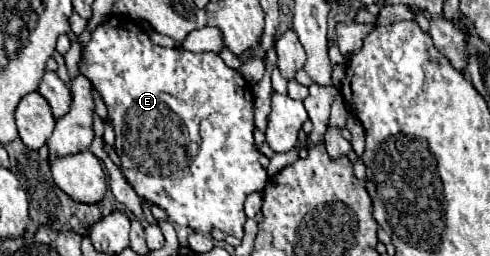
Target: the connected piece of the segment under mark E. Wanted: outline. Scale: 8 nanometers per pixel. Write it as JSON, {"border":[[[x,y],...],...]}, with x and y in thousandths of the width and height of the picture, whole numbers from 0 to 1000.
{"border":[[[227,63],[218,86],[210,86],[206,102],[194,109],[182,172],[169,188],[169,227],[161,242],[165,281],[190,320],[194,352],[206,367],[206,383],[214,391],[218,438],[222,438],[222,469],[231,477],[235,500],[235,594],[247,625],[247,680],[255,688],[255,703],[271,727],[271,742],[280,750],[284,773],[292,773],[304,797],[324,805],[329,820],[341,828],[349,867],[361,867],[369,883],[386,883],[398,891],[402,906],[431,906],[435,891],[455,898],[459,914],[476,914],[480,930],[496,930],[496,883],[500,883],[500,828],[496,828],[496,789],[508,758],[516,750],[537,750],[537,727],[545,719],[549,688],[541,672],[541,656],[529,641],[529,594],[516,570],[516,367],[512,367],[512,336],[496,313],[496,297],[467,266],[447,211],[439,203],[382,203],[382,195],[341,195],[333,180],[316,180],[308,172],[304,141],[288,117],[288,102],[259,70],[259,63]]]}

